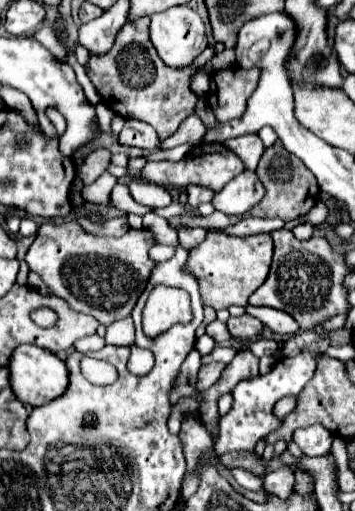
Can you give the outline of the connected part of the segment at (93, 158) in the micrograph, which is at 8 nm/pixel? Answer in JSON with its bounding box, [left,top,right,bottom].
[77,149,111,185]

